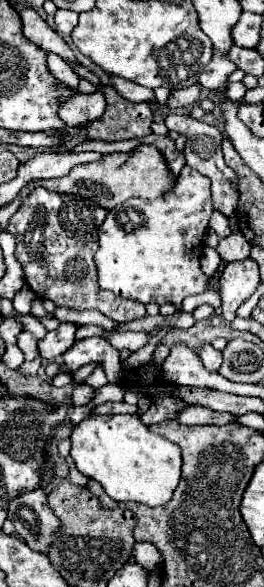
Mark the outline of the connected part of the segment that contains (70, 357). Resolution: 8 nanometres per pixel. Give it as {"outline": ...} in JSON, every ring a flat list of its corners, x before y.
{"outline":[[103,336,85,338,81,342,75,342,69,352,61,356,63,370,77,372,79,368,99,362,105,368,105,374,109,376,109,382,117,382,121,378,121,352,115,350]]}

